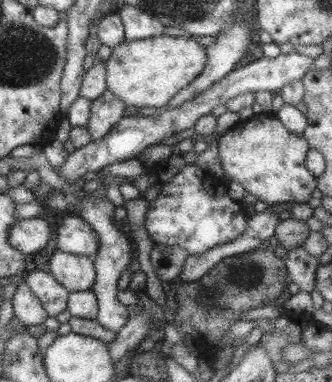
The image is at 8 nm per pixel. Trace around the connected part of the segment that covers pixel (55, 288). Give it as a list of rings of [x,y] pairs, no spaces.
[[[36,269],[29,272],[24,281],[30,287],[33,296],[39,299],[41,308],[48,317],[55,318],[57,314],[66,310],[70,292],[63,285],[59,285],[51,273]]]

